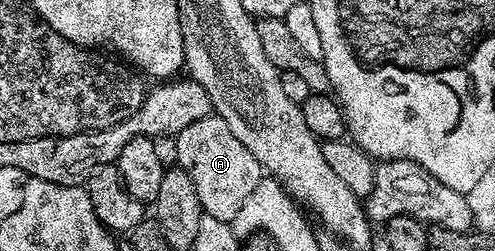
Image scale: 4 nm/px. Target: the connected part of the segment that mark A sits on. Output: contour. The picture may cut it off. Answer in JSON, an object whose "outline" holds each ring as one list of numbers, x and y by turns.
{"outline":[[214,114,189,122,189,126,173,138,173,144,174,163,193,178,193,187,197,189,197,198,201,198,204,213,218,220,233,221,237,210,245,206,245,198,253,194,257,182,263,179,263,165,249,154,248,148,234,136,233,130,229,130,229,125]]}

